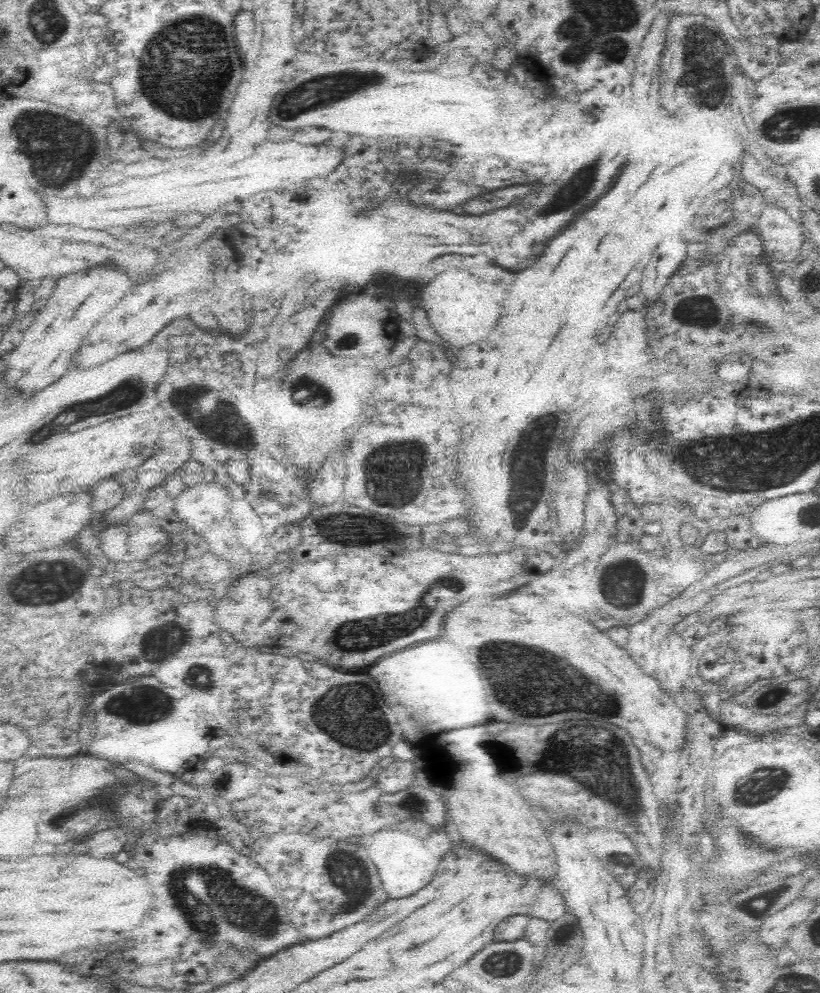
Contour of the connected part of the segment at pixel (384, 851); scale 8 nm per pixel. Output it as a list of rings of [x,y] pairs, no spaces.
[[[379,830],[361,837],[359,841],[365,845],[367,853],[375,862],[382,884],[384,884],[384,890],[394,900],[416,894],[434,878],[439,858],[424,846],[421,833],[409,835],[400,831]]]

